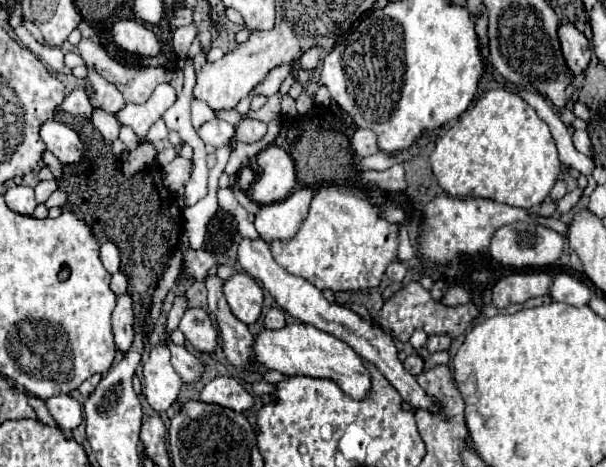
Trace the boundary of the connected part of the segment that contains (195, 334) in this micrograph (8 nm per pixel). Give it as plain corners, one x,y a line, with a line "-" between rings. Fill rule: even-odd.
187,309
185,315
181,317
179,329
185,335
185,341
199,353
215,353
219,345
219,333
217,327
213,325
213,319
207,311
203,309

